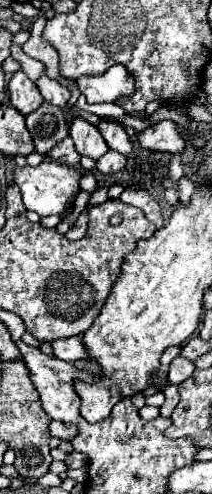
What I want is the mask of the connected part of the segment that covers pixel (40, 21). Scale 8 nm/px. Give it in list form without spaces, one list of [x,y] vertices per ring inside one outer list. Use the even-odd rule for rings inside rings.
[[[38,17],[36,23],[34,23],[34,27],[32,27],[32,31],[30,31],[30,39],[22,45],[22,51],[24,51],[28,57],[32,57],[32,59],[44,63],[44,65],[48,67],[50,78],[56,79],[70,90],[77,88],[75,80],[61,76],[58,66],[58,53],[56,53],[56,51],[52,49],[52,45],[42,37],[44,25],[46,25],[46,19],[44,19],[44,17]]]

